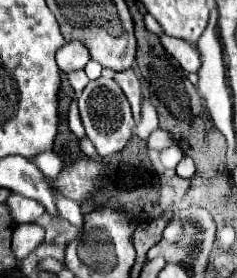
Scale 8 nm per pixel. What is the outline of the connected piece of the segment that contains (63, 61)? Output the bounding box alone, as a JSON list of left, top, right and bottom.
[55,41,91,73]

